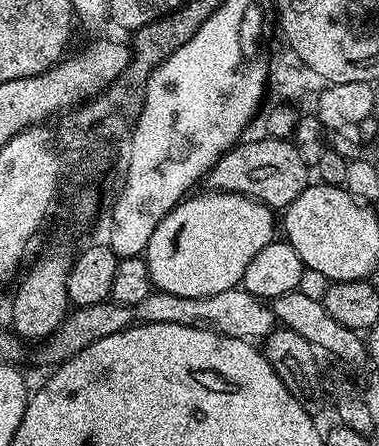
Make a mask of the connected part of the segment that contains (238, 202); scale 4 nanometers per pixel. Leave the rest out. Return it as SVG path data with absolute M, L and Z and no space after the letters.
M220 190L199 193L192 193L174 206L163 217L161 224L157 224L153 236L149 236L145 257L151 285L155 290L169 292L173 296L217 296L217 292L234 290L242 283L249 260L253 260L261 248L276 241L277 214L264 202L245 194L230 194Z

